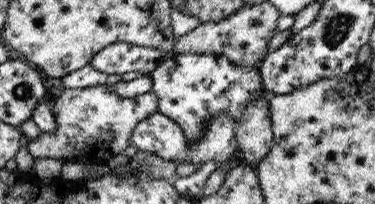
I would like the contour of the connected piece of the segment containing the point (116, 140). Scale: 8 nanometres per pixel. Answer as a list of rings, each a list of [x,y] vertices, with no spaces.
[[[105,83],[64,89],[50,103],[54,128],[40,132],[27,142],[28,154],[34,160],[53,158],[61,163],[101,165],[116,154],[121,154],[129,145],[129,138],[136,124],[157,110],[157,100],[151,91],[133,98],[122,98],[113,91],[112,85],[106,86]]]

